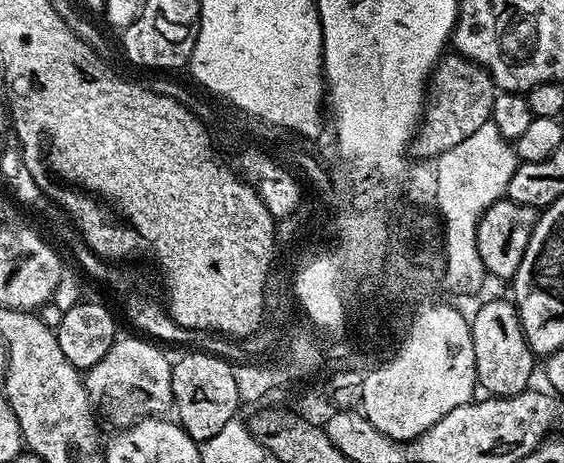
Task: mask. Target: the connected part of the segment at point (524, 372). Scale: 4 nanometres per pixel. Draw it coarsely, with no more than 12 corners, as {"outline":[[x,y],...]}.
{"outline":[[515,303],[470,320],[476,383],[493,397],[530,388],[534,357]]}

